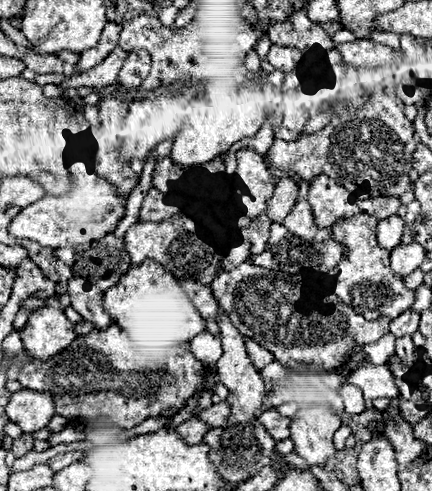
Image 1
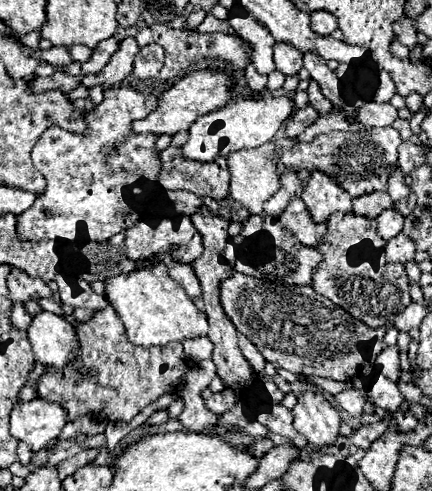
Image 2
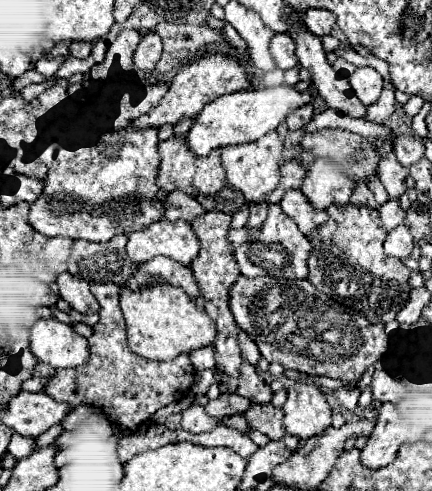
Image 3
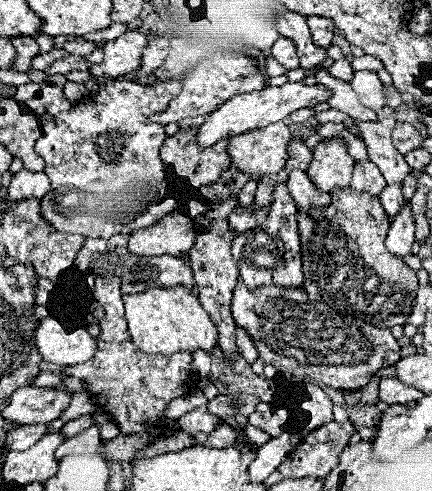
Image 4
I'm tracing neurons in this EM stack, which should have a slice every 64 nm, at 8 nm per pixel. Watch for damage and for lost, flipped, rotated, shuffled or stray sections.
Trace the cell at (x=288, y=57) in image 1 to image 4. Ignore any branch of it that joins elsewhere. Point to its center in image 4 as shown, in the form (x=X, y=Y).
(x=283, y=51)

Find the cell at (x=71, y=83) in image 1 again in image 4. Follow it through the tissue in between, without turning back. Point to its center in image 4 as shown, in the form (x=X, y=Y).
(x=122, y=58)

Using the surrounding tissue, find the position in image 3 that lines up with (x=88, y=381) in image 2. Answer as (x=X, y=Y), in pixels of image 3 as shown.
(x=87, y=382)

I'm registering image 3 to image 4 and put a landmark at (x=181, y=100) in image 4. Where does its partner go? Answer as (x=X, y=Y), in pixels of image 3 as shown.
(x=177, y=95)

